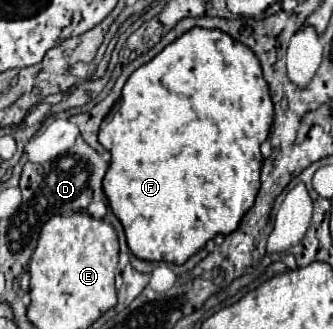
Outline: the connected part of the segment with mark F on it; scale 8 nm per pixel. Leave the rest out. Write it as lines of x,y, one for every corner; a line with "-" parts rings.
194,27
194,29
186,31
182,37
178,37
176,41
172,41
170,45
166,45
152,61
138,67
130,75
130,79
126,81
126,85
122,89
122,97
118,99
118,103
114,105
110,115
104,117
104,121
100,125
100,135
98,135
98,141
102,143
102,147
112,153
110,167
108,167
108,173
104,177
104,193
110,201
110,207
112,207
114,215
124,225
130,251
136,257
146,259
146,261
166,261
166,263
182,265
182,263
188,261
188,257
192,257
198,249
202,249
206,245
206,241
210,241
218,233
222,233
222,235
232,233
238,227
244,213
252,207
254,197
258,193
260,167
262,167
260,145
268,139
270,125
272,125
272,115
274,115
274,105
272,105
272,99
270,99
268,83
262,77
260,61
256,59
254,51
250,47
246,47
240,41
234,41
224,31

